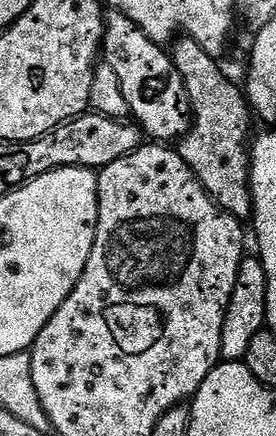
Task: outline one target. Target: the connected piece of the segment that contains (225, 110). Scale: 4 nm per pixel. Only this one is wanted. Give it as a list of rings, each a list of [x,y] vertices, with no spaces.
[[[177,36],[170,45],[170,56],[186,87],[188,106],[192,109],[192,125],[178,142],[180,158],[200,180],[200,186],[217,207],[232,217],[251,218],[252,184],[250,183],[250,136],[254,114],[245,90],[228,81],[220,70],[221,62],[211,57],[193,37]]]

